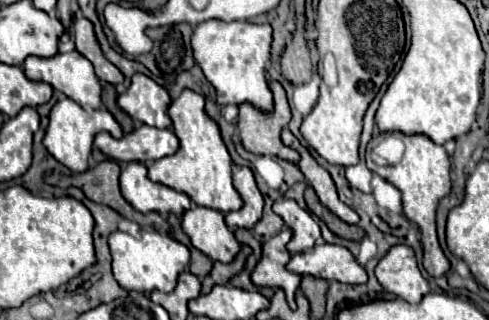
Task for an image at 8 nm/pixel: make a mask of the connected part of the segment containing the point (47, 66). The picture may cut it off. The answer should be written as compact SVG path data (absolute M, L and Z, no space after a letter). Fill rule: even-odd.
M78 51L56 53L54 57L36 57L36 55L30 55L24 61L24 73L32 81L44 81L44 83L52 85L56 91L60 91L66 97L74 99L84 109L100 109L102 107L102 101L100 101L100 91L102 91L100 81L98 81L98 77L94 73L92 63L84 55L80 55Z

